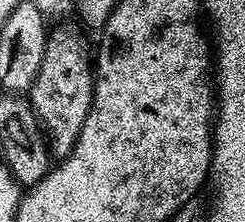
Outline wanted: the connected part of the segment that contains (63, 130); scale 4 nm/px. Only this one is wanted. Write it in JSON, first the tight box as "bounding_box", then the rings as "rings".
{"bounding_box":[30,27,94,158],"rings":[[[53,27],[48,33],[48,41],[46,42],[46,50],[44,51],[44,57],[42,58],[42,66],[38,70],[38,78],[34,78],[32,87],[30,89],[30,99],[32,101],[32,108],[36,111],[36,117],[40,119],[40,127],[44,129],[46,133],[46,139],[48,142],[49,153],[53,157],[63,158],[70,154],[70,150],[74,150],[74,146],[78,142],[78,134],[82,130],[82,122],[86,122],[86,114],[90,114],[90,106],[92,105],[92,86],[94,83],[94,64],[90,59],[90,52],[88,56],[88,44],[75,32],[72,28],[55,28]]]}

